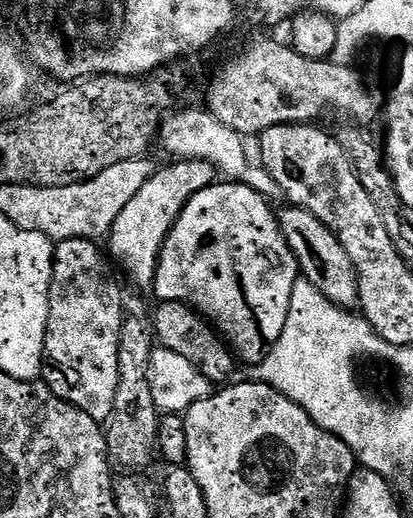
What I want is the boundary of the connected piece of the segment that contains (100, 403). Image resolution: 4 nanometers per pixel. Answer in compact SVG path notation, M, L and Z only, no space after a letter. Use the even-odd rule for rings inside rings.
M87 238L56 243L53 279L50 282L49 315L46 324L43 381L63 402L87 412L91 420L106 423L115 408L115 392L119 388L119 332L123 321L121 290L109 275L106 255L96 241Z

